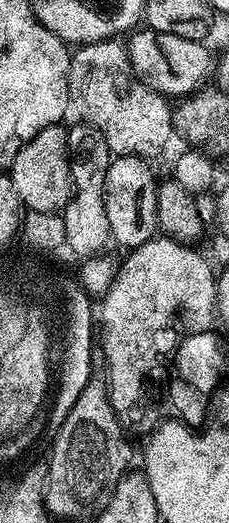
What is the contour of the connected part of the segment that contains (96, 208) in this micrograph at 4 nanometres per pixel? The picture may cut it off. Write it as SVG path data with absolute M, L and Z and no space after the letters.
M76 121L68 127L68 168L72 178L72 195L64 206L62 216L65 221L65 241L67 250L77 255L77 260L83 261L101 254L104 246L109 246L112 234L110 233L110 220L106 218L106 201L104 200L104 186L106 185L106 169L110 169L113 161L110 145L106 145L106 137L98 133L89 123Z

